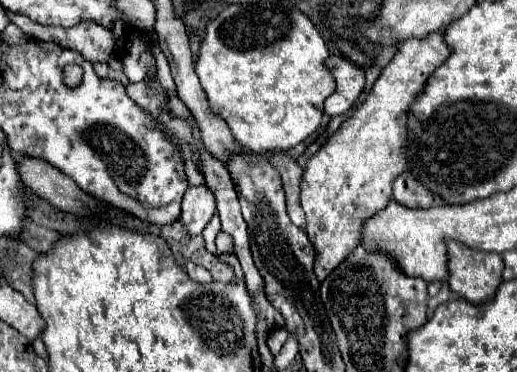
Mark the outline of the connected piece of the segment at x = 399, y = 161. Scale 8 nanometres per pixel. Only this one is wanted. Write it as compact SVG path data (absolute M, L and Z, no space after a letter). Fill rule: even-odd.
M434 32L426 38L406 38L398 44L396 56L380 72L366 100L358 110L342 122L342 126L328 138L328 142L308 160L302 178L302 208L306 212L306 232L316 250L314 272L318 280L324 280L360 242L362 224L366 218L374 216L392 198L392 180L406 170L406 120L410 106L416 96L424 90L430 74L450 56L450 46L444 44L444 32Z

